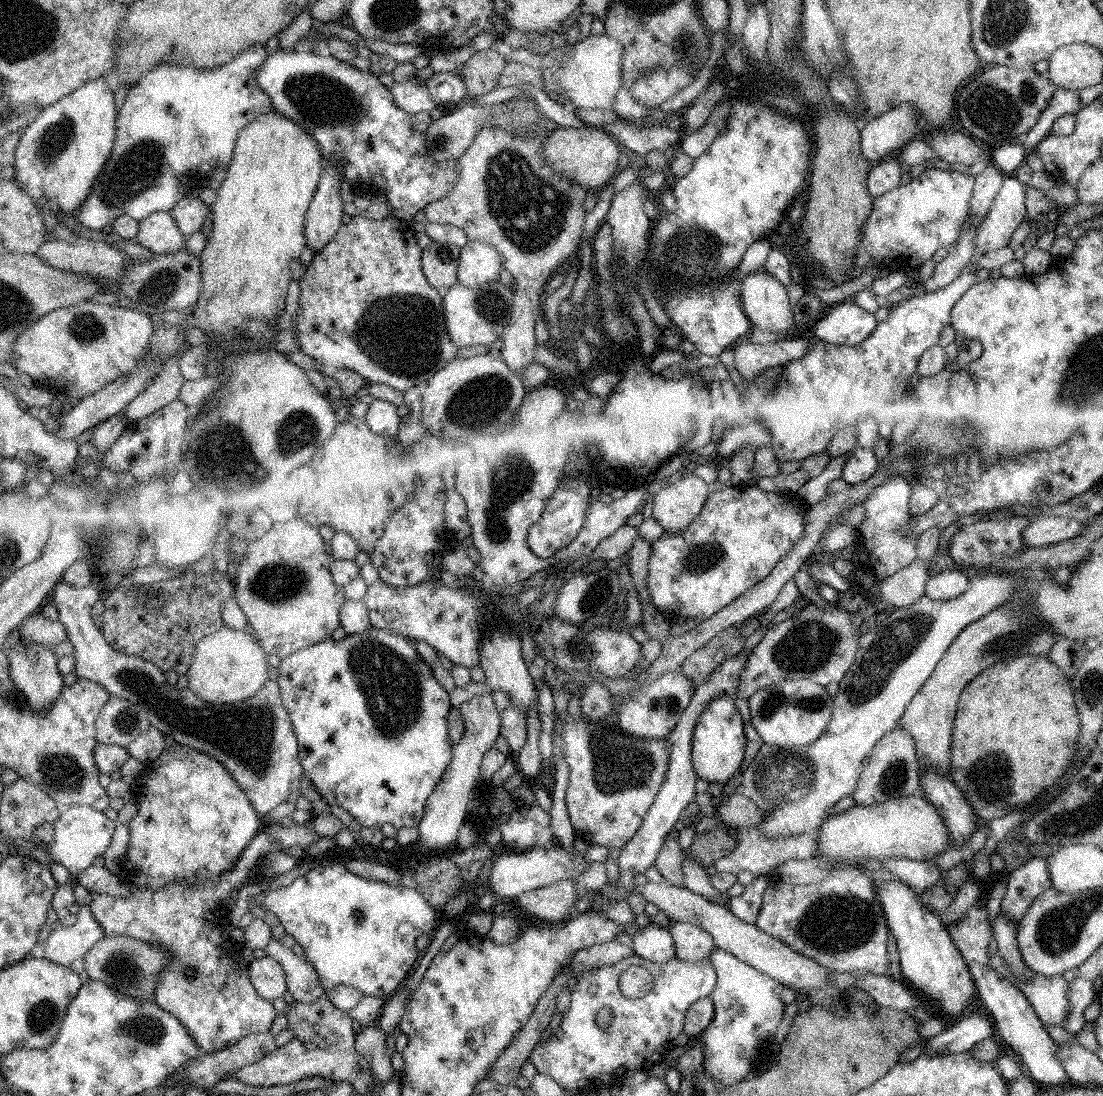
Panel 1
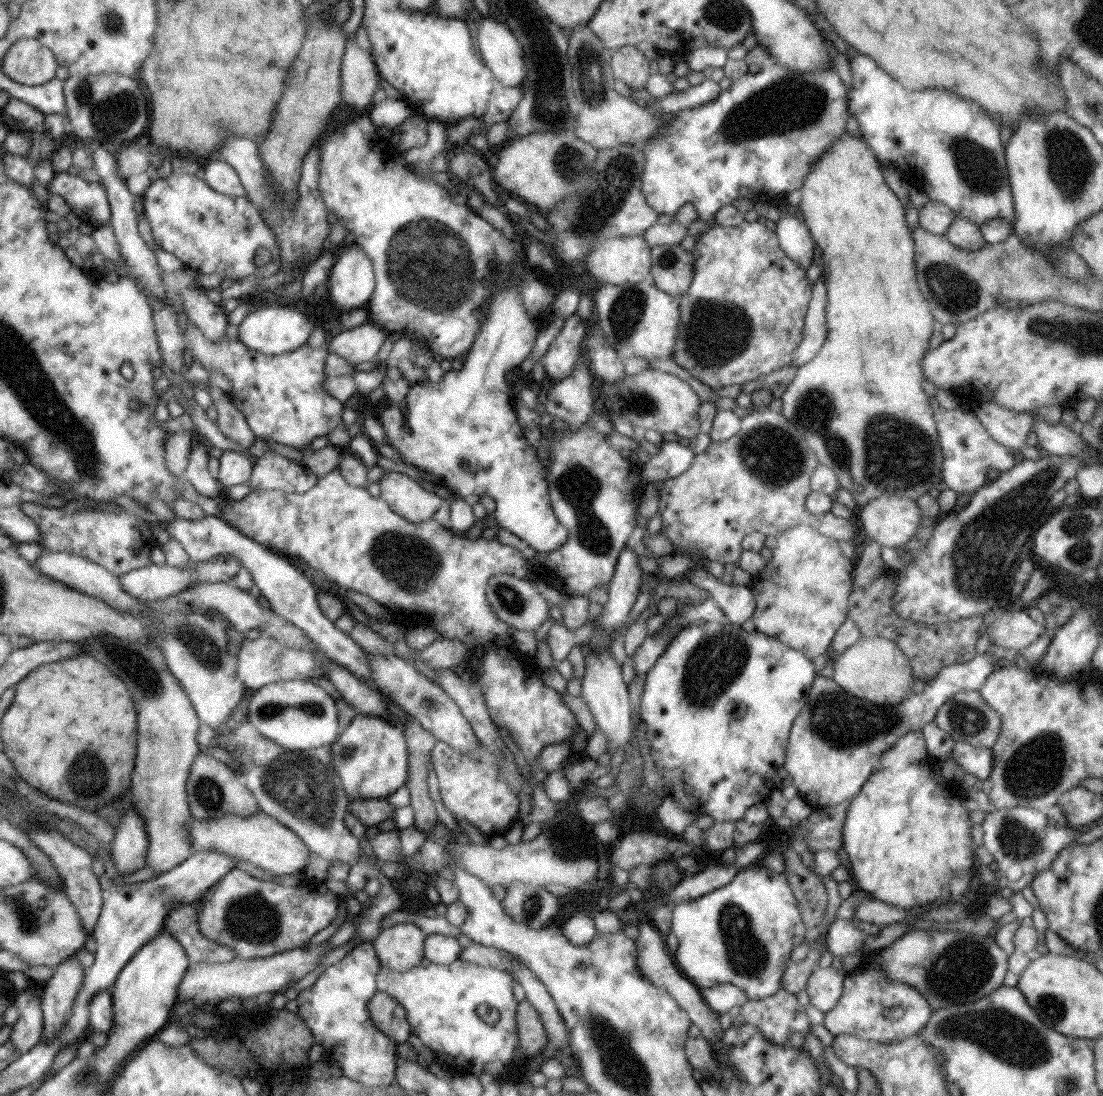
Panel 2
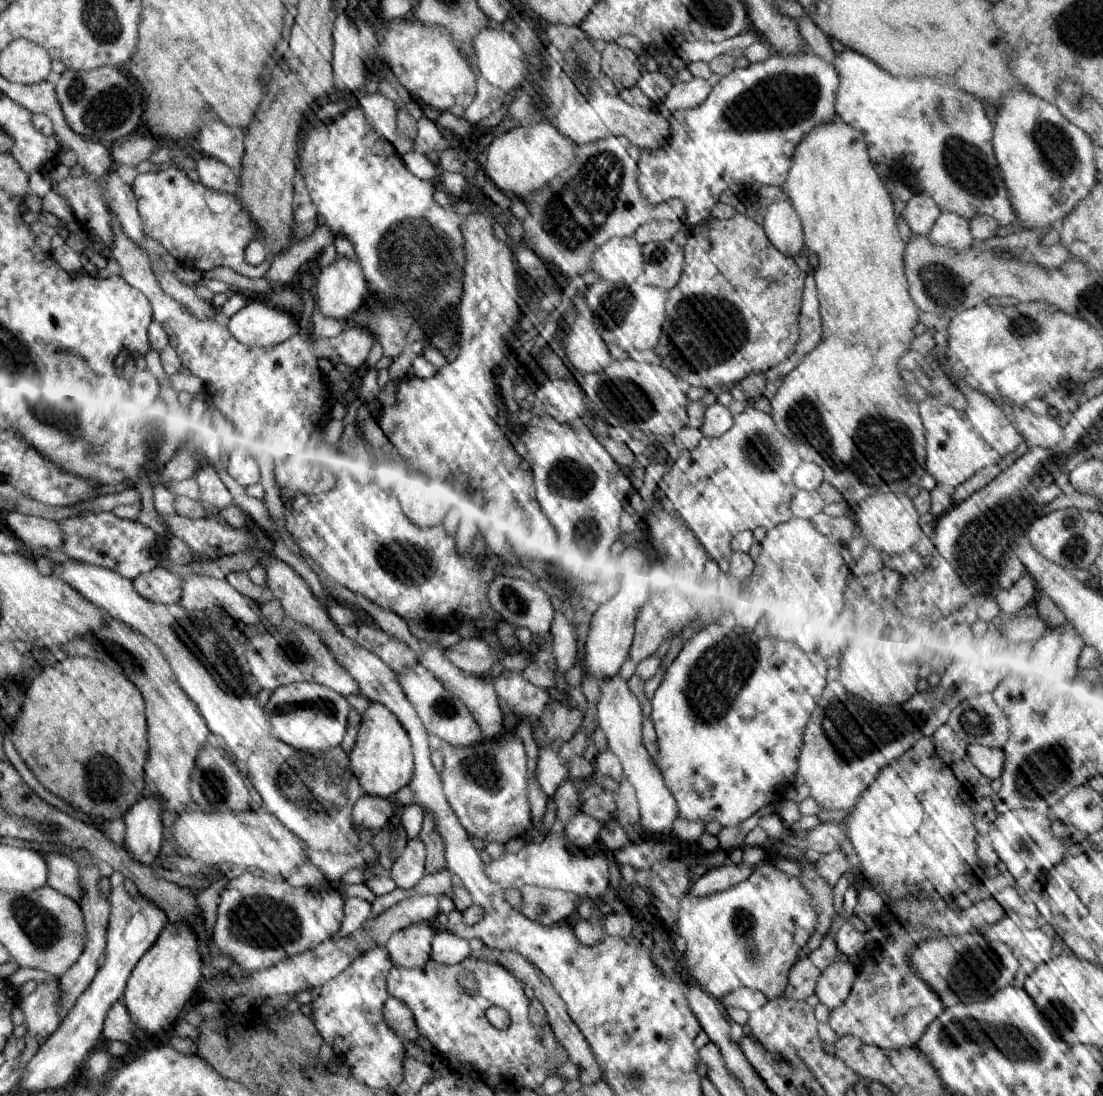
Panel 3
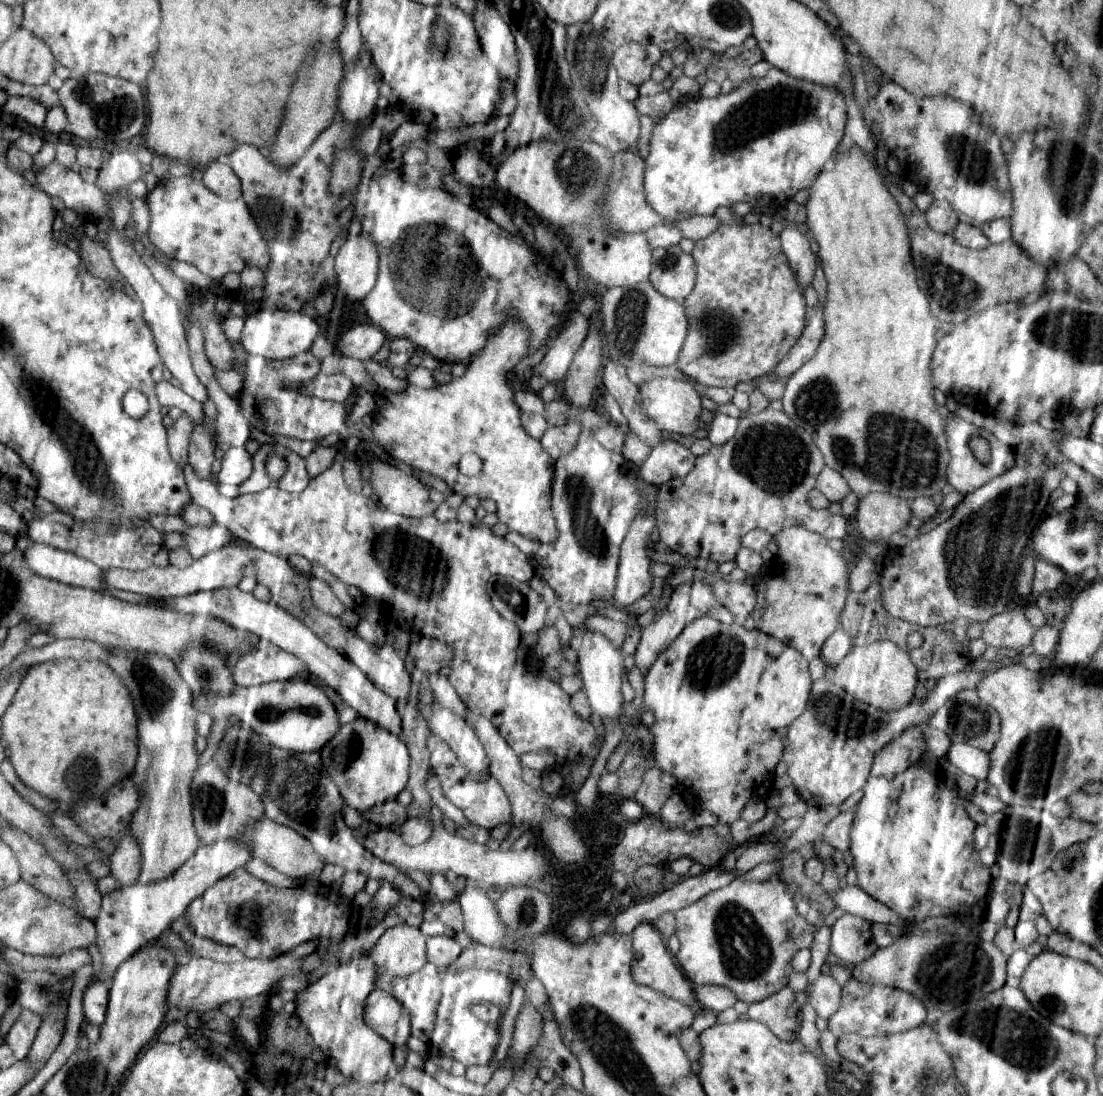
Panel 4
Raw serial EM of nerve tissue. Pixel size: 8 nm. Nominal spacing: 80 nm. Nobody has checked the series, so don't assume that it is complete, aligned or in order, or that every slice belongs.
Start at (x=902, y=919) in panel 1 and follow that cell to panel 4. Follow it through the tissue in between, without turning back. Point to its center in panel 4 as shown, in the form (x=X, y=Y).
(x=139, y=994)

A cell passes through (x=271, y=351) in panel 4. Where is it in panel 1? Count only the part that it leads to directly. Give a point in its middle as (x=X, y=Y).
(x=847, y=324)

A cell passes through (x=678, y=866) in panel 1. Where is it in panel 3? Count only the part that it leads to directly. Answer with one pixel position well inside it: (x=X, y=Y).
(x=436, y=863)

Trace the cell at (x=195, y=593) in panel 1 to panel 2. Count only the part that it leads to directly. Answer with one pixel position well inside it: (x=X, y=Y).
(x=930, y=648)

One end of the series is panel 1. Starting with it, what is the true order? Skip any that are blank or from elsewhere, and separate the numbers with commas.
1, 3, 2, 4

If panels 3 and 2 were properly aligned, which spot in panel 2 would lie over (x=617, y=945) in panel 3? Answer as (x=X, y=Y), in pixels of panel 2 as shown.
(x=608, y=942)

